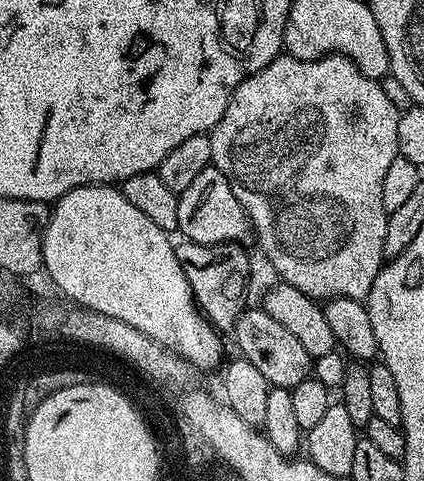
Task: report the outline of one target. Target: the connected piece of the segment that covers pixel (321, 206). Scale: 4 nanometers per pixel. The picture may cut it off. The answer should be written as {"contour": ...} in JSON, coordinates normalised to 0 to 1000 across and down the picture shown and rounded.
{"contour":[[[783,110],[776,119],[757,119],[743,127],[660,114],[642,123],[632,139],[604,148],[557,181],[519,256],[509,256],[509,264],[491,279],[500,297],[500,341],[542,374],[547,399],[557,403],[557,414],[566,414],[566,430],[575,430],[585,447],[597,491],[608,491],[608,509],[618,516],[620,530],[637,541],[639,555],[665,574],[658,578],[672,590],[698,597],[717,605],[717,613],[743,622],[818,617],[854,626],[873,611],[877,588],[906,549],[913,455],[903,403],[906,362],[915,358],[925,331],[941,326],[934,289],[941,241],[943,229],[925,214],[925,206],[915,206],[915,198],[906,198],[899,175],[868,164],[868,156],[858,156],[858,148],[849,148],[849,139],[840,139],[835,127],[823,127],[802,110]]]}

